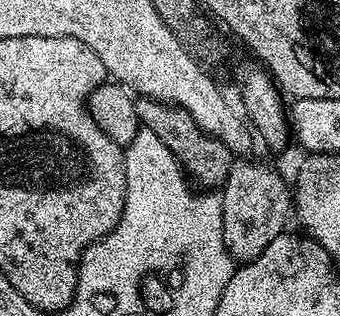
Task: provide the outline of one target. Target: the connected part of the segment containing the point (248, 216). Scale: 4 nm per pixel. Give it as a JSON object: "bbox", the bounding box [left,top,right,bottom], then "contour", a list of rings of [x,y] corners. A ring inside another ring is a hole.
{"bbox":[221,159,291,262],"contour":[[[239,159],[234,162],[227,176],[227,181],[221,187],[223,199],[223,238],[225,247],[235,258],[236,262],[252,261],[277,239],[288,228],[287,216],[291,213],[291,193],[283,182],[283,177],[275,169],[262,165],[259,161],[247,161],[251,159]]]}

